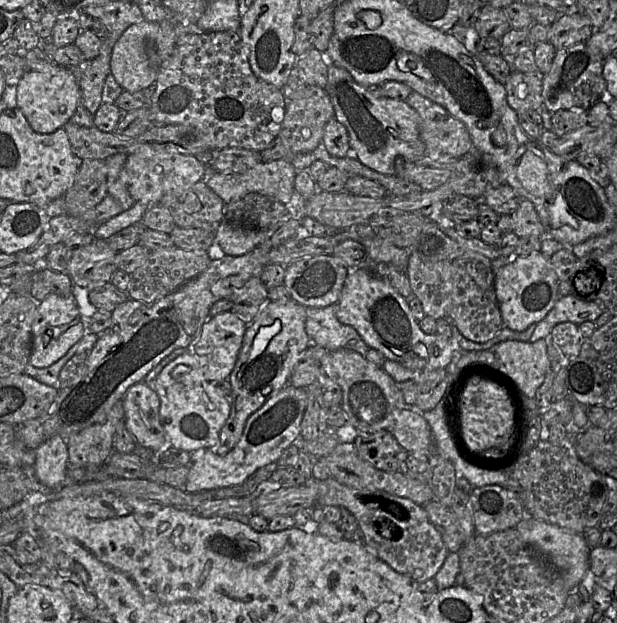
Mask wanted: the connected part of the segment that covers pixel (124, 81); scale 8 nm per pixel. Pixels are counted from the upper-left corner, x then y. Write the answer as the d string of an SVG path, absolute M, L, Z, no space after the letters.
M143 21L128 27L115 43L110 61L111 73L121 88L128 92L139 92L154 83L160 67L160 58L155 51L159 23Z

